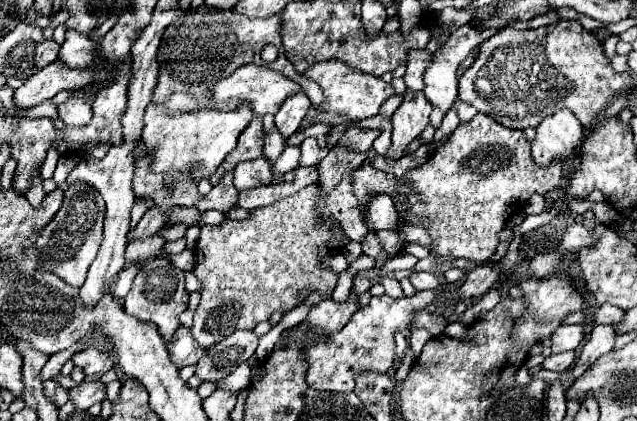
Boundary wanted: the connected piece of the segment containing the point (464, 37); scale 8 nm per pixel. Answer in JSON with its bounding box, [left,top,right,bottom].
[423,25,498,113]

